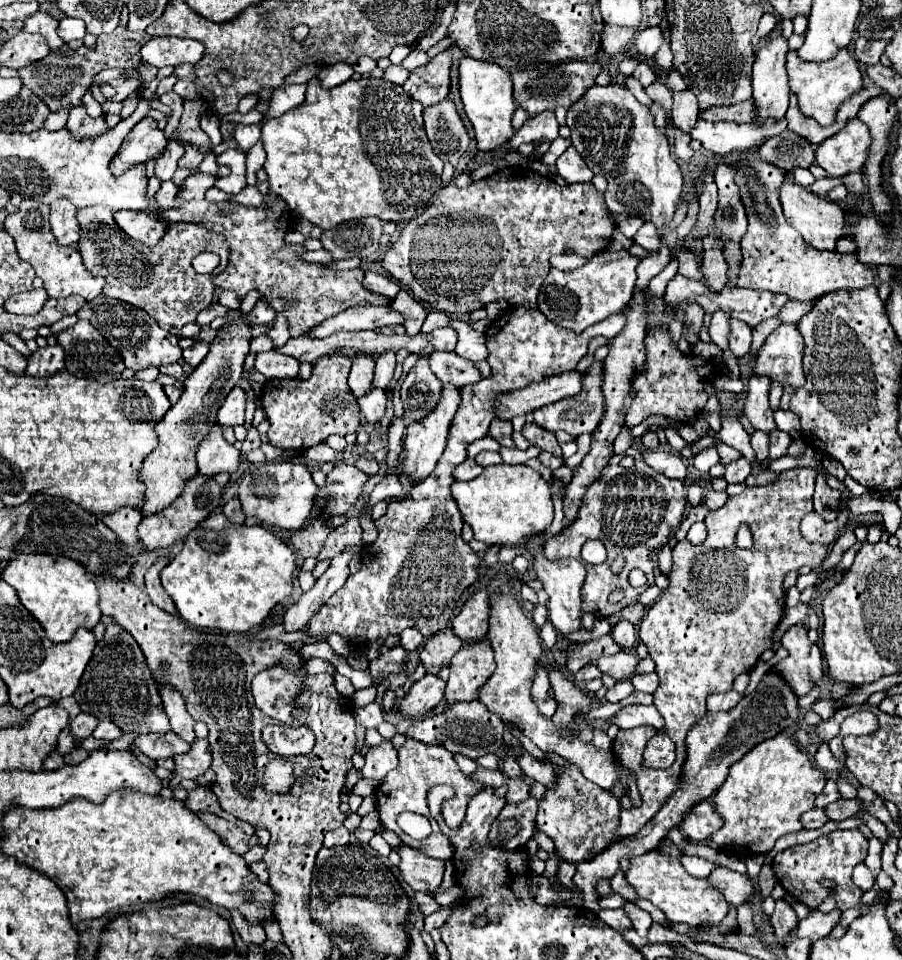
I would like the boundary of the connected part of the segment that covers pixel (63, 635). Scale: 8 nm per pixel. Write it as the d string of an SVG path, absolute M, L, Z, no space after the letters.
M19 553L7 563L3 571L3 581L7 581L17 591L21 605L25 605L27 611L41 623L45 635L49 635L53 643L65 643L73 639L79 627L93 631L101 621L99 593L93 577L73 559L39 553Z

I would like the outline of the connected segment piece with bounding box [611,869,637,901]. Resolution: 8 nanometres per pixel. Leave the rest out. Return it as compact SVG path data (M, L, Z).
M619 869L613 877L611 877L611 889L613 889L613 893L619 893L623 899L627 899L627 901L635 901L637 899L637 893L633 891L633 887L627 883L627 879L623 879L625 875L623 875L623 871Z

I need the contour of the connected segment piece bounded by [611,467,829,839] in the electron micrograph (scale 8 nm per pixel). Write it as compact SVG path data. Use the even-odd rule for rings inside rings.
M797 467L783 471L775 483L745 487L743 493L729 497L723 507L707 513L705 543L691 545L685 539L673 547L673 569L667 575L669 587L645 611L639 635L649 649L649 657L655 661L659 687L653 695L653 705L665 719L667 735L677 747L677 757L671 769L649 769L643 765L643 757L631 757L631 729L617 733L611 751L635 775L643 799L639 809L621 811L617 839L637 835L677 789L687 751L685 735L705 715L705 699L715 691L729 691L733 679L751 671L759 655L771 649L771 637L785 613L785 573L804 565L817 568L827 557L827 545L809 543L799 531L803 515L813 511L815 477L815 469ZM741 523L753 533L753 545L749 549L735 545ZM687 685L691 685L691 695Z

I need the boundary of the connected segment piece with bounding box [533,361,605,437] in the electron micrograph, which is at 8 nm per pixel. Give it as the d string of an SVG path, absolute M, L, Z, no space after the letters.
M593 361L593 365L585 373L583 389L575 397L567 397L567 399L553 403L553 405L545 405L541 409L535 409L533 411L535 423L541 425L547 431L563 429L571 437L579 437L581 433L593 433L597 429L597 425L601 423L603 413L605 413L605 397L603 397L603 391L601 391L601 383L603 383L603 363Z

